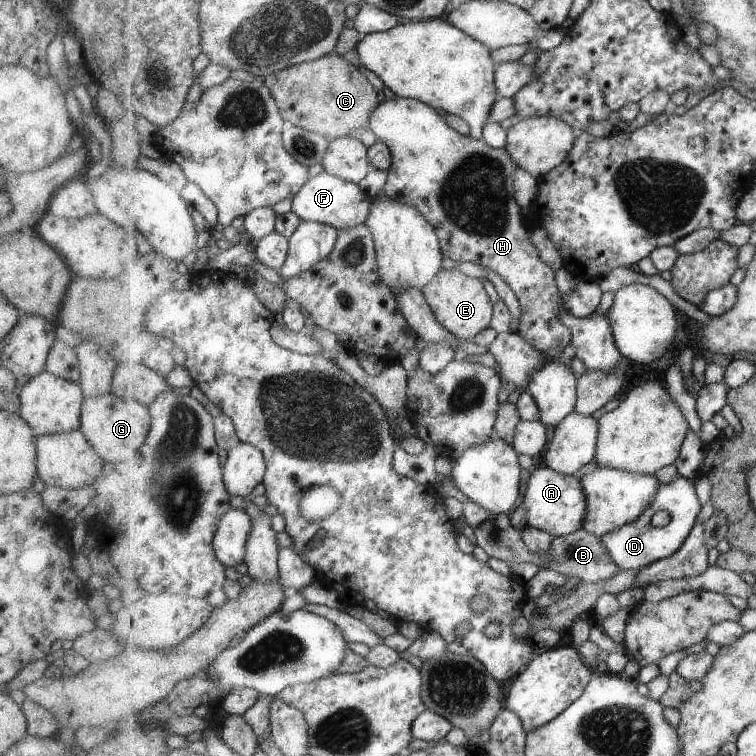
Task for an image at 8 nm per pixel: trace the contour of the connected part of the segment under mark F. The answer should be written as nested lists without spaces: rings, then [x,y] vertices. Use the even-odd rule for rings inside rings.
[[[323,171],[308,180],[292,200],[292,211],[303,221],[315,221],[333,225],[335,228],[348,229],[362,225],[372,211],[373,200],[359,184],[343,180]]]

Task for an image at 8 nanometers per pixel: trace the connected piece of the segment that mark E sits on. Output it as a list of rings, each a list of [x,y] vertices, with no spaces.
[[[441,269],[438,275],[422,290],[427,302],[435,311],[437,320],[461,340],[473,339],[481,330],[492,326],[494,302],[481,279],[463,274],[459,269]]]

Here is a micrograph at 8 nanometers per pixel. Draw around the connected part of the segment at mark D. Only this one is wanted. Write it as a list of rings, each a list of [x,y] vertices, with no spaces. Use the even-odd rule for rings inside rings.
[[[680,476],[669,484],[661,484],[653,502],[641,513],[641,516],[632,523],[626,524],[613,532],[603,535],[602,541],[612,556],[612,559],[622,569],[635,569],[640,571],[650,564],[675,554],[692,534],[697,518],[703,508],[697,494],[696,480]],[[659,510],[666,510],[670,521],[666,526],[655,527],[651,524],[653,514]]]

